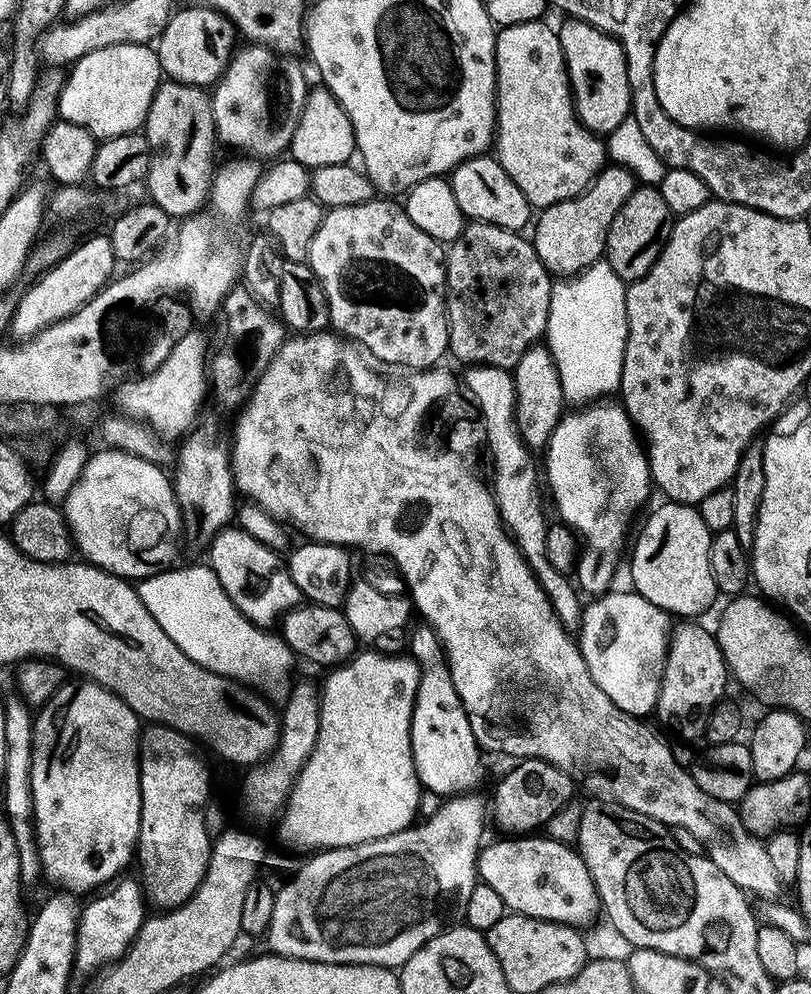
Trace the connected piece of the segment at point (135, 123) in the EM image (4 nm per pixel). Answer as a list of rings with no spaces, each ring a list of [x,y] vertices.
[[[115,44],[102,50],[87,52],[84,57],[71,65],[58,101],[58,116],[72,124],[82,126],[97,138],[107,138],[143,129],[144,119],[148,117],[150,102],[156,87],[162,83],[160,58],[155,47],[146,44]]]

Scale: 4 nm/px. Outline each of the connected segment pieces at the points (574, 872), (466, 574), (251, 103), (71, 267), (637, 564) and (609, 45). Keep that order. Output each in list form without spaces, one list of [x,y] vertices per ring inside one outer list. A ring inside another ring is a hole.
[[[520,834],[515,838],[500,838],[504,840],[493,844],[485,843],[476,860],[479,879],[502,897],[509,913],[583,929],[584,924],[602,912],[594,878],[571,843],[563,844],[540,835],[544,834]]]
[[[325,330],[323,332],[305,332],[303,334],[296,334],[291,338],[285,339],[284,345],[276,352],[275,358],[273,358],[273,360],[268,363],[267,368],[265,368],[263,372],[259,373],[258,379],[255,381],[255,383],[253,383],[252,390],[248,399],[244,401],[242,407],[239,409],[238,415],[240,415],[240,417],[238,417],[236,420],[236,429],[233,430],[232,436],[230,435],[230,463],[232,466],[232,482],[235,491],[239,493],[239,495],[243,497],[245,501],[252,501],[256,503],[262,508],[262,510],[266,512],[266,514],[272,516],[272,518],[276,521],[287,522],[286,520],[289,520],[289,522],[292,523],[298,531],[305,532],[305,534],[308,535],[305,537],[307,537],[309,541],[319,542],[321,544],[341,544],[343,548],[347,548],[349,550],[365,548],[365,550],[368,552],[381,552],[382,555],[389,556],[389,558],[392,559],[394,563],[396,563],[396,568],[398,571],[400,571],[401,578],[404,579],[406,583],[408,583],[408,589],[406,589],[406,592],[414,605],[415,611],[419,613],[419,615],[421,612],[421,614],[424,615],[426,619],[428,619],[429,626],[432,627],[434,631],[436,631],[436,636],[438,639],[440,639],[441,645],[439,644],[439,647],[442,649],[446,657],[446,663],[448,665],[448,669],[450,670],[450,678],[454,682],[454,690],[458,690],[458,698],[466,710],[466,718],[470,722],[470,730],[474,730],[474,738],[478,741],[478,743],[480,743],[481,749],[483,749],[485,753],[501,752],[501,754],[504,756],[516,756],[512,758],[523,758],[525,760],[545,760],[547,764],[553,764],[555,768],[559,768],[560,771],[565,772],[566,775],[572,777],[573,781],[575,781],[579,787],[581,784],[582,787],[589,788],[589,790],[592,791],[591,795],[593,797],[621,804],[622,807],[628,807],[630,810],[637,811],[638,814],[644,814],[647,816],[647,818],[656,819],[658,822],[667,825],[669,829],[685,828],[686,830],[690,830],[690,834],[694,834],[694,838],[698,838],[698,842],[702,842],[702,846],[704,847],[704,855],[711,859],[716,866],[718,866],[718,870],[722,870],[726,874],[726,878],[730,878],[730,882],[734,882],[740,888],[743,888],[745,893],[753,894],[752,892],[754,892],[758,896],[764,896],[760,898],[763,898],[765,901],[777,899],[777,897],[781,895],[779,892],[782,890],[782,883],[778,878],[778,871],[774,870],[773,864],[770,863],[770,854],[766,854],[766,850],[764,849],[765,841],[759,837],[749,834],[744,823],[740,821],[739,811],[737,811],[737,809],[733,807],[729,801],[714,798],[710,794],[706,794],[706,790],[702,790],[702,786],[698,786],[695,775],[693,775],[689,769],[687,772],[687,770],[684,769],[678,761],[676,761],[675,754],[672,753],[666,745],[664,745],[663,738],[660,737],[659,734],[656,733],[650,725],[644,724],[648,722],[645,722],[639,716],[631,716],[630,714],[626,714],[618,706],[614,706],[614,702],[610,702],[610,698],[606,698],[605,692],[602,691],[602,686],[598,686],[598,682],[594,682],[594,678],[592,677],[592,670],[589,661],[586,659],[585,653],[584,656],[582,653],[580,653],[579,646],[576,645],[574,641],[572,641],[575,639],[573,639],[569,632],[567,632],[566,629],[562,626],[562,622],[558,618],[558,614],[554,610],[554,606],[551,605],[550,598],[546,596],[546,590],[542,590],[542,586],[538,582],[538,578],[532,573],[531,566],[529,566],[527,561],[524,560],[524,555],[520,552],[519,546],[516,544],[515,540],[512,539],[508,529],[504,527],[504,519],[502,519],[500,516],[500,511],[496,505],[496,498],[492,495],[491,487],[489,487],[489,485],[486,483],[485,477],[484,480],[482,477],[480,477],[480,472],[478,469],[476,469],[475,452],[476,447],[478,447],[479,444],[481,447],[482,444],[482,424],[481,421],[477,419],[477,409],[473,407],[473,405],[470,403],[469,397],[462,391],[462,384],[458,379],[458,376],[455,376],[455,374],[452,372],[447,372],[447,370],[444,369],[444,366],[433,366],[423,370],[412,370],[407,374],[400,374],[404,376],[391,376],[391,374],[388,372],[391,371],[381,370],[379,367],[377,367],[377,365],[370,359],[368,353],[365,352],[359,344],[337,334],[332,330]],[[435,404],[440,404],[440,428],[434,429],[431,436],[431,434],[428,433],[426,429],[424,429],[424,423],[426,423],[428,420],[428,411],[430,411],[431,408],[435,406]]]
[[[249,43],[246,47],[248,48],[241,47],[233,55],[224,75],[216,81],[210,92],[216,139],[221,145],[229,144],[232,148],[241,148],[244,151],[241,153],[252,158],[276,158],[289,151],[294,130],[298,126],[298,118],[302,114],[304,99],[310,91],[310,84],[304,81],[304,72],[295,64],[296,60],[291,55],[281,55],[272,48],[258,43]]]
[[[105,233],[86,239],[79,248],[72,249],[43,276],[35,279],[33,284],[17,299],[15,314],[9,324],[9,333],[15,339],[28,339],[41,330],[72,316],[86,301],[90,301],[109,283],[115,275],[114,268],[118,266],[113,246]]]
[[[664,502],[649,518],[632,548],[631,587],[654,606],[676,618],[700,618],[718,600],[710,572],[710,546],[714,533],[702,522],[699,507]]]
[[[571,18],[559,25],[560,45],[572,85],[572,105],[585,128],[597,134],[618,130],[632,110],[632,91],[626,66],[626,54],[614,36],[581,20]]]

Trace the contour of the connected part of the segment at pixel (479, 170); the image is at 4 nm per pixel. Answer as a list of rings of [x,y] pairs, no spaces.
[[[495,155],[475,156],[462,162],[452,169],[450,183],[454,198],[458,198],[458,206],[462,206],[462,214],[469,221],[481,220],[487,224],[502,226],[511,232],[523,233],[533,219],[534,209],[531,202],[525,198],[522,190],[518,190],[518,186],[514,186],[514,178],[510,178],[506,170],[502,170]]]

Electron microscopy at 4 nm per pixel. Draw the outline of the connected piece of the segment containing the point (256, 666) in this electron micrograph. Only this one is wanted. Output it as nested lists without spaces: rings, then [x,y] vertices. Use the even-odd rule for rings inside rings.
[[[209,565],[180,567],[165,569],[137,583],[136,589],[146,610],[150,611],[158,626],[166,631],[170,640],[192,661],[198,662],[211,672],[239,680],[259,690],[271,703],[282,704],[294,683],[292,672],[296,655],[292,648],[277,633],[274,635],[273,631],[259,628],[245,618],[230,601],[229,595],[222,589],[222,584]]]

